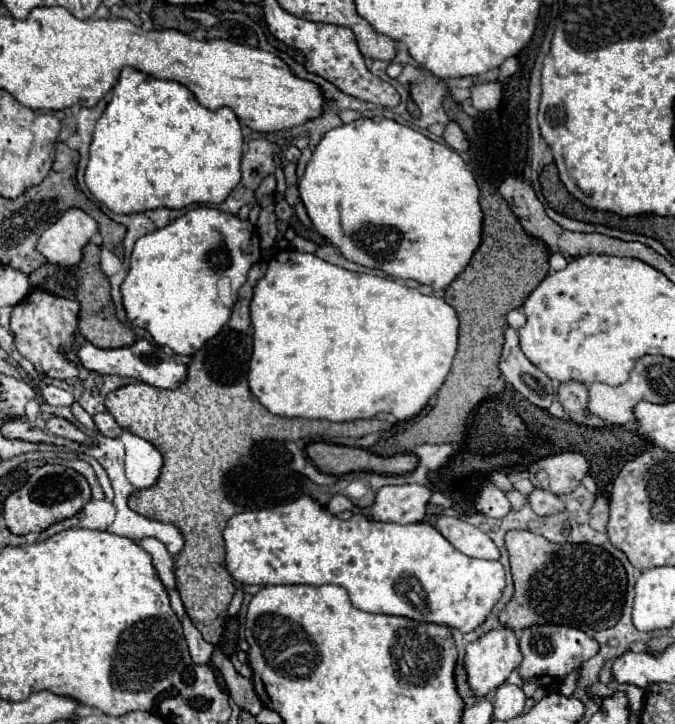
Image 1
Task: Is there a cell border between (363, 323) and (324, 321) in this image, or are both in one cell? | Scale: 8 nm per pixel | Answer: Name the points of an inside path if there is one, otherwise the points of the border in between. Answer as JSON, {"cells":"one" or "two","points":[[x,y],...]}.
{"cells":"one","points":[[344,324]]}

